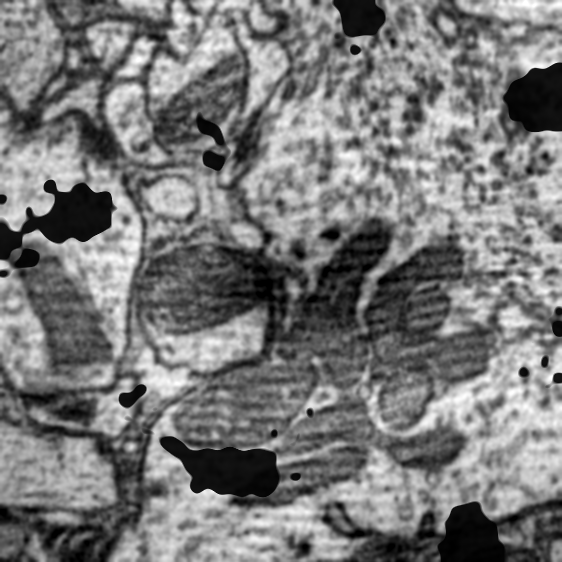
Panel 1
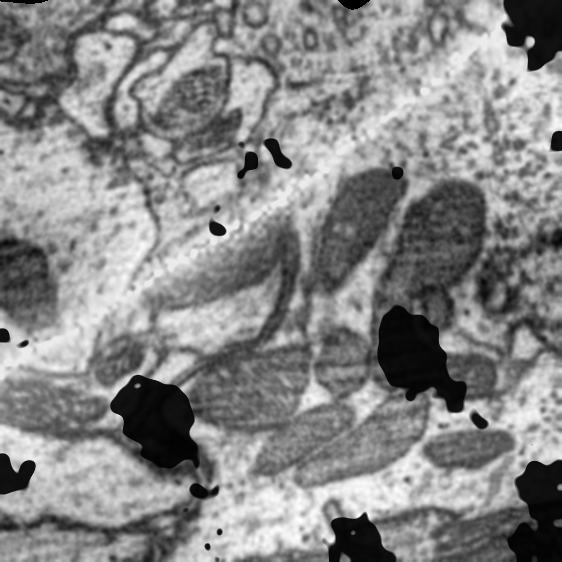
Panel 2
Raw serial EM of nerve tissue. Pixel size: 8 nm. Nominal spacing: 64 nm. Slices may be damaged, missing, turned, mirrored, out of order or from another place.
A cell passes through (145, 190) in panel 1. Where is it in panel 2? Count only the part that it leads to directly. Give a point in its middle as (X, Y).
(205, 185)

